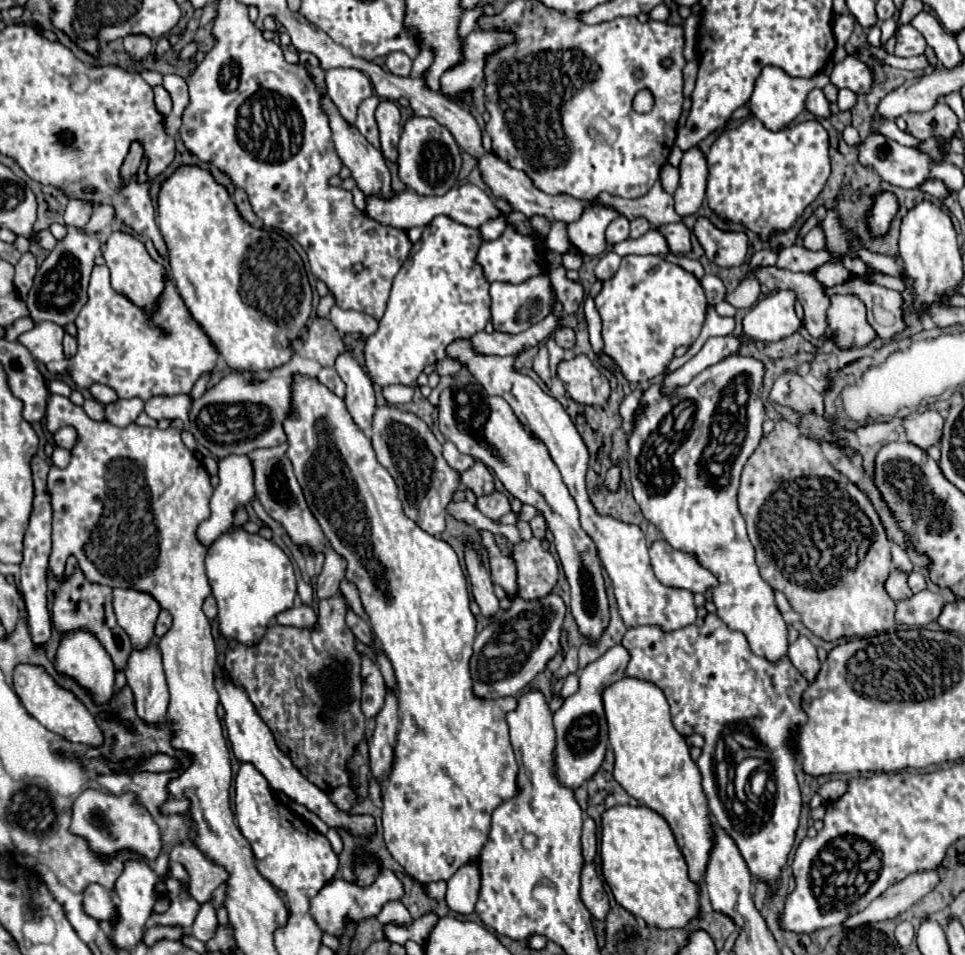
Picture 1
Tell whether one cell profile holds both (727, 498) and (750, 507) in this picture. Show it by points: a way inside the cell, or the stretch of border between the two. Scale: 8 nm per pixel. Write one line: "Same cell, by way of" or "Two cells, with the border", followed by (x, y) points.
Two cells, with the border (755, 451), (749, 456), (740, 477), (738, 507), (741, 516), (745, 519), (748, 537), (756, 552), (756, 562)

